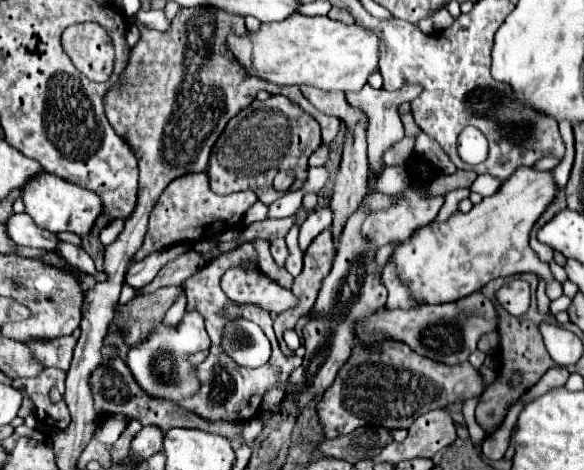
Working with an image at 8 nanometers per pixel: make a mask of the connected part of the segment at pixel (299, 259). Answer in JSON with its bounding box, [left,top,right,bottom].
[285,224,303,276]

